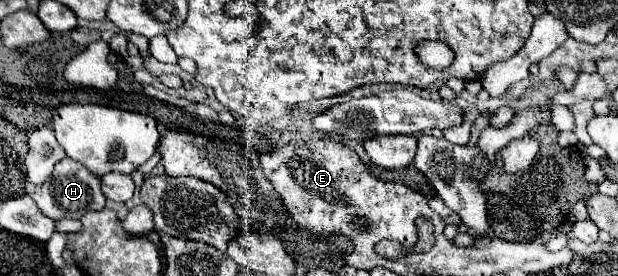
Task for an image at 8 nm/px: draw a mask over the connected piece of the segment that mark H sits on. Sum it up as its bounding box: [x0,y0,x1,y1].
[33,157,105,219]

